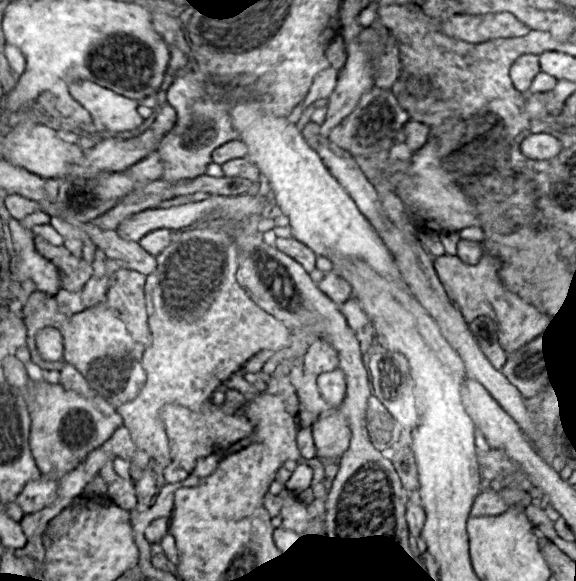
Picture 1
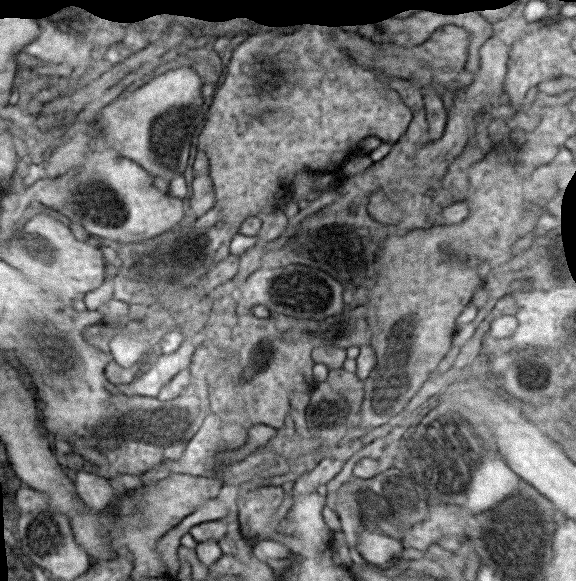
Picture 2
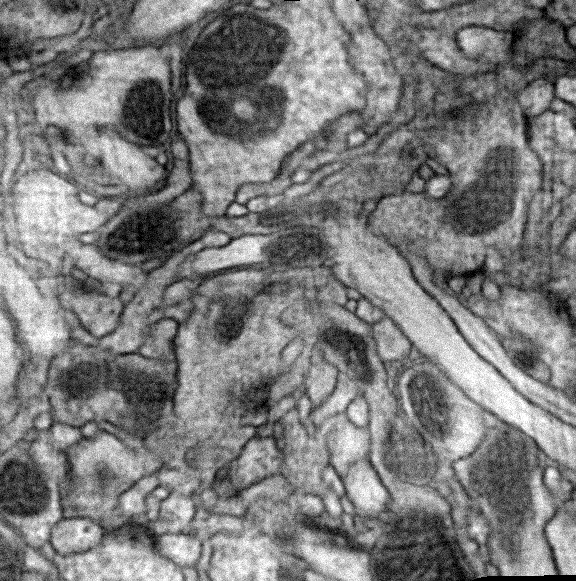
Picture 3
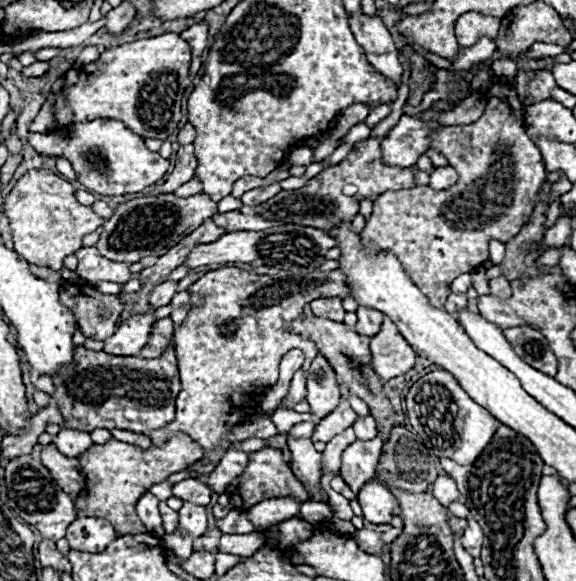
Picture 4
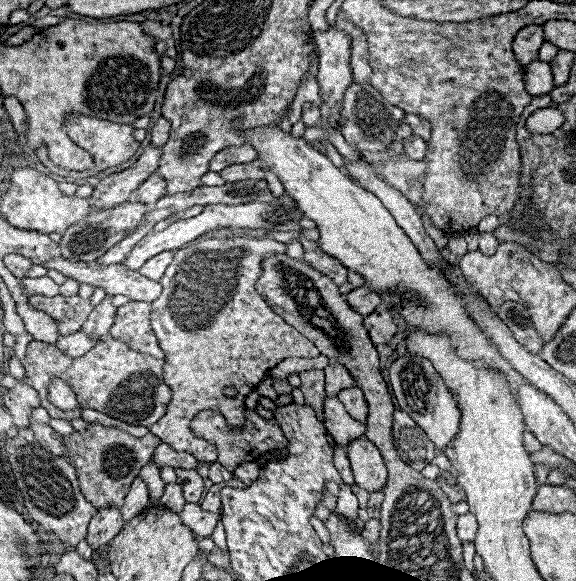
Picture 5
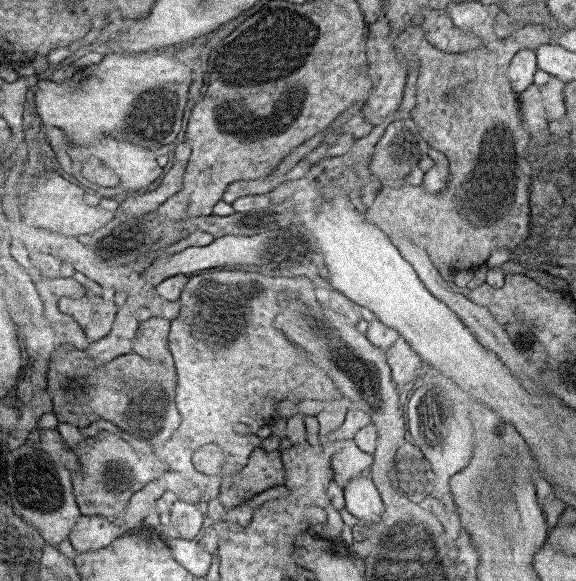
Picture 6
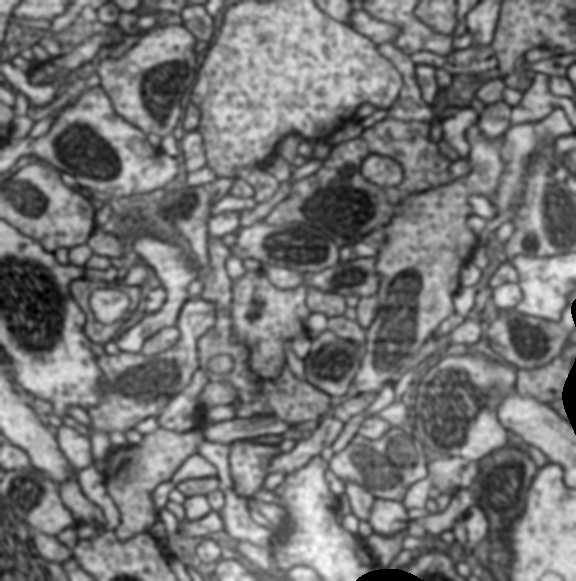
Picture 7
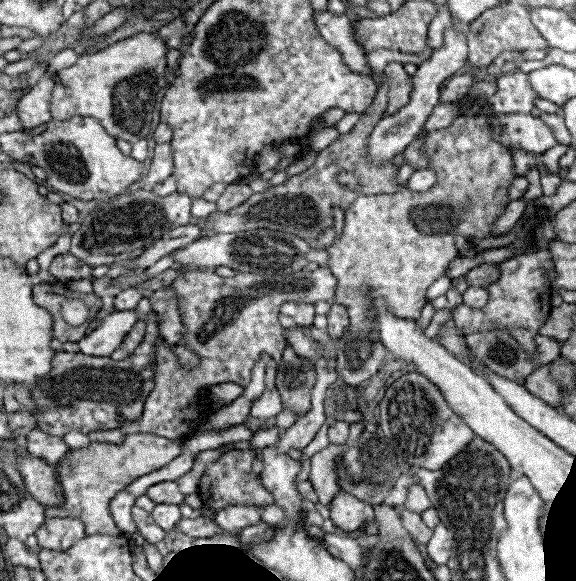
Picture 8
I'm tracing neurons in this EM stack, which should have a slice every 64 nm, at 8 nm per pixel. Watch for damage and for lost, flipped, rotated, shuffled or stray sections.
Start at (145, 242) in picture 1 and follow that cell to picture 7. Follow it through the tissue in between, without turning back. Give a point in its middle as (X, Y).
(157, 298)

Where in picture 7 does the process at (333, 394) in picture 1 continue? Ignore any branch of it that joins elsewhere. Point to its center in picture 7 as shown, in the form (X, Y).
(375, 429)

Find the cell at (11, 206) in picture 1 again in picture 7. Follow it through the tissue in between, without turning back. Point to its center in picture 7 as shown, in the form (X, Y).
(44, 209)

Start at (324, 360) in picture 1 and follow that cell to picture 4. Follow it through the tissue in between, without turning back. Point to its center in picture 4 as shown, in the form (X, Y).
(335, 424)

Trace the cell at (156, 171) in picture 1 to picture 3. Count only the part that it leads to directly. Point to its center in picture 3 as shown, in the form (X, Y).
(192, 199)

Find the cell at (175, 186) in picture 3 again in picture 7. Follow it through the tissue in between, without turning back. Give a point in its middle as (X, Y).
(194, 145)

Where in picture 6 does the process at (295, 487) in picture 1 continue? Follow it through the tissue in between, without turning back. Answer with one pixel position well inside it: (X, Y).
(335, 524)

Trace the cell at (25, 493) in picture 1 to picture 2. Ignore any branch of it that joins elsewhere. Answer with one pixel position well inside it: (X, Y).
(103, 574)

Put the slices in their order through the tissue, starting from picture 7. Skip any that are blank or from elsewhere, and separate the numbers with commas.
7, 2, 8, 4, 3, 6, 5, 1

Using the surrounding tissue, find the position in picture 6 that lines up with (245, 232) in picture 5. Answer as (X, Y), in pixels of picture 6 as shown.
(255, 267)

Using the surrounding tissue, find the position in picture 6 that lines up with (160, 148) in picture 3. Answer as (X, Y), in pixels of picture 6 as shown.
(164, 149)

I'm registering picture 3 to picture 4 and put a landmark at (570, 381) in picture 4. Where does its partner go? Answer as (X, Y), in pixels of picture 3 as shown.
(564, 386)

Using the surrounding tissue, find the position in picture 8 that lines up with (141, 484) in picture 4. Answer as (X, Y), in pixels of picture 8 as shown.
(110, 486)

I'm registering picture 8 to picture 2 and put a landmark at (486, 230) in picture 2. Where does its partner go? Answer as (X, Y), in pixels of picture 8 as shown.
(458, 193)

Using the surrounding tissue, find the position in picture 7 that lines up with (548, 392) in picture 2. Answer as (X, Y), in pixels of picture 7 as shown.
(546, 361)

